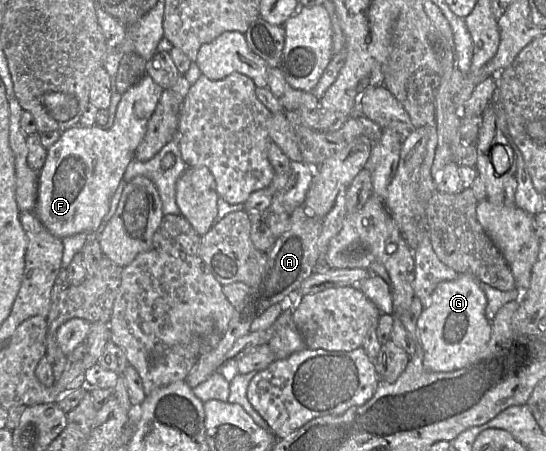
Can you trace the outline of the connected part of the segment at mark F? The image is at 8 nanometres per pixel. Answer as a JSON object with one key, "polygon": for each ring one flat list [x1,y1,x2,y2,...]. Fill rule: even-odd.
{"polygon":[[149,75,143,76,121,95,111,128,105,130,96,125,77,125,62,132,59,140,47,150,47,157,38,177,35,213,53,236,62,239,79,233,100,234,101,224,110,208,110,200,128,164,135,158,135,151,144,137,147,123,163,90]]}

